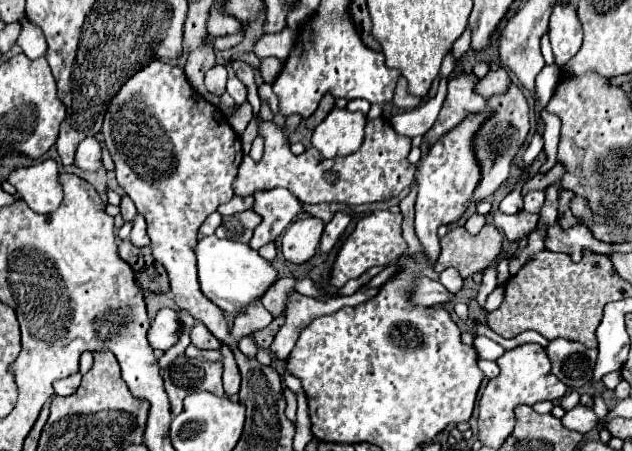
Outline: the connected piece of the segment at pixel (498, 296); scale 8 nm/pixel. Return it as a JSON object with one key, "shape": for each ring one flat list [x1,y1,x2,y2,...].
{"shape":[[497,287,488,297,485,304,485,310,487,312,494,311,501,305,504,299,504,289]]}

